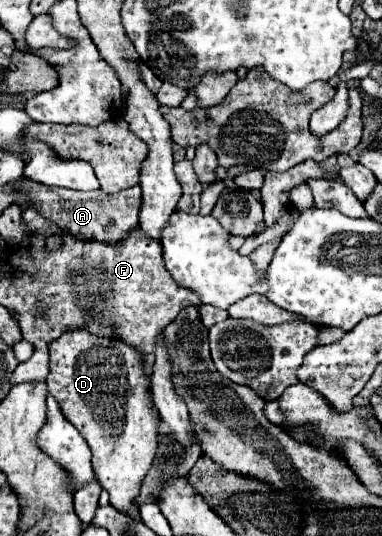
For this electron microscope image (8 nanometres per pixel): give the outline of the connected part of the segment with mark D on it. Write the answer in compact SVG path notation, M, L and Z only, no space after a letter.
M88 328L66 330L48 348L48 392L58 400L66 420L74 424L90 446L94 474L110 494L110 504L138 518L132 502L154 462L160 436L160 416L150 400L142 350L116 338L100 338Z

